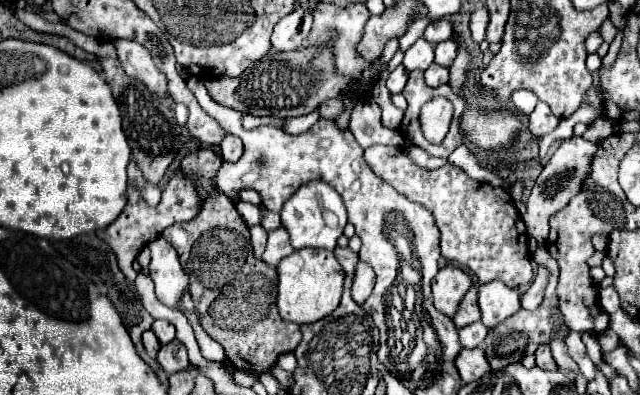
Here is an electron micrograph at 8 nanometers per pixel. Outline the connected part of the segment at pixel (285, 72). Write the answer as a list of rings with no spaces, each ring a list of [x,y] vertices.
[[[318,46],[318,48],[310,48],[308,52],[304,48],[300,48],[300,50],[288,52],[288,54],[270,50],[264,60],[260,60],[258,64],[248,68],[240,78],[220,76],[220,78],[214,78],[214,80],[206,80],[206,90],[208,90],[208,94],[212,96],[214,102],[218,102],[222,106],[228,106],[232,110],[238,110],[242,114],[296,118],[296,116],[310,114],[312,110],[316,110],[328,98],[334,98],[334,96],[342,94],[344,88],[346,88],[346,82],[348,82],[346,78],[334,74],[334,70],[332,70],[332,54],[326,52],[326,48]]]

